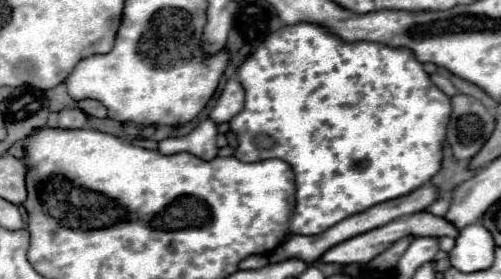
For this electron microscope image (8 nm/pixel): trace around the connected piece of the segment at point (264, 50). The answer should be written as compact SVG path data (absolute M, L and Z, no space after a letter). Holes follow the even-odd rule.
M299 22L269 34L255 54L237 68L237 76L245 90L245 108L231 118L231 132L239 140L235 156L243 162L279 158L291 164L297 184L297 208L291 220L293 234L321 234L347 216L417 190L441 168L451 98L431 82L423 64L417 62L409 48L389 48L377 42L343 42L325 26ZM259 134L271 136L275 144L267 150L255 148L255 136Z

